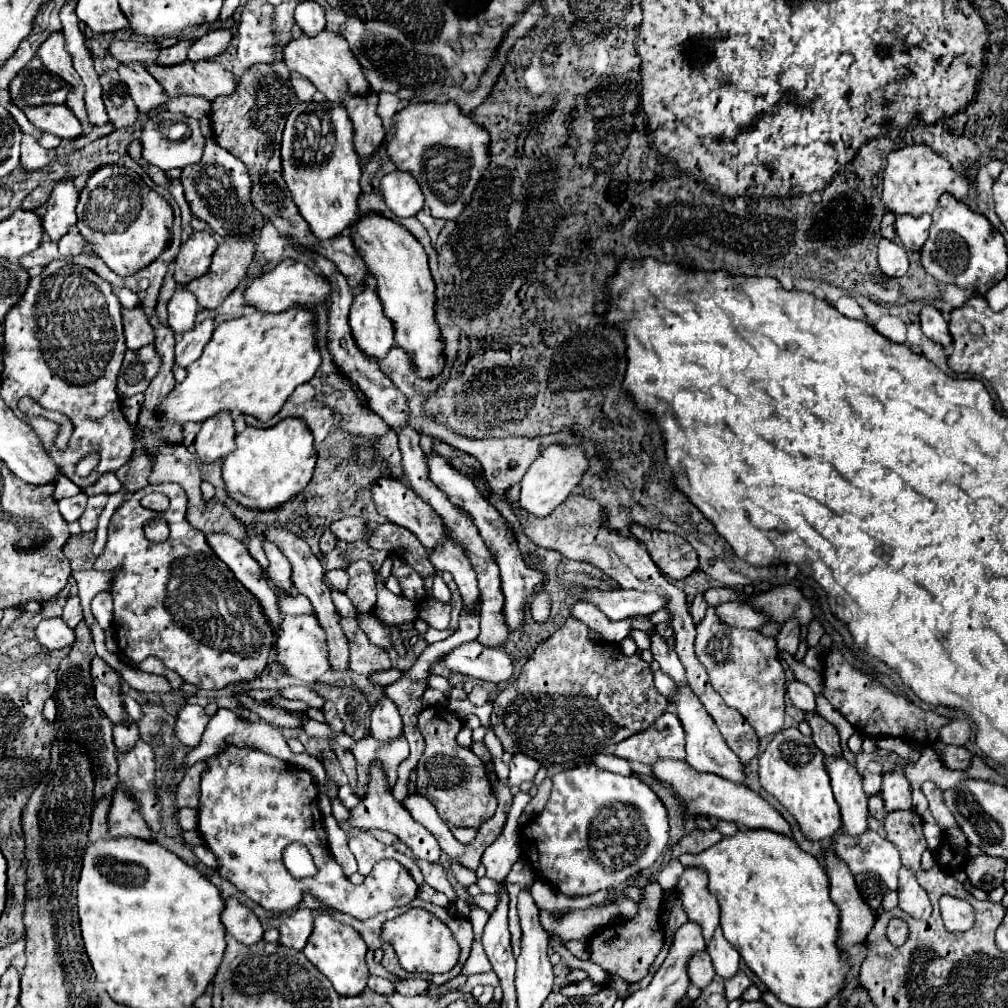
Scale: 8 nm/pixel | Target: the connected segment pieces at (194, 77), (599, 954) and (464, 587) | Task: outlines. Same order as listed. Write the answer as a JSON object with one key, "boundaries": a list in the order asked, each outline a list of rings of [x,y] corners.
{"boundaries":[[[[185,60],[169,68],[149,62],[145,64],[145,68],[171,96],[191,94],[215,100],[217,96],[231,94],[237,88],[235,74],[225,70],[217,60],[197,60],[197,62]]],[[[653,882],[643,888],[643,898],[637,902],[637,914],[633,918],[623,920],[615,926],[607,926],[589,940],[589,960],[599,964],[609,976],[621,976],[627,982],[639,982],[647,974],[647,968],[651,966],[651,962],[655,960],[655,956],[663,946],[663,924],[659,920],[661,912],[663,912],[663,888],[657,882]]],[[[451,536],[441,546],[441,550],[433,550],[429,558],[437,570],[447,570],[453,574],[453,580],[457,582],[461,598],[463,598],[463,612],[469,612],[469,614],[475,612],[475,606],[479,602],[475,570],[471,568],[469,560],[461,552],[461,548],[451,540]]]]}

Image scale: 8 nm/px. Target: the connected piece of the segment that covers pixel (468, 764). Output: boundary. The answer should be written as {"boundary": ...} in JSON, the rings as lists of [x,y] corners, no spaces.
{"boundary":[[[429,706],[419,714],[419,730],[425,738],[425,756],[419,760],[415,784],[417,792],[437,808],[443,822],[479,830],[481,824],[495,814],[497,798],[491,790],[485,764],[469,748],[457,744],[457,732],[462,726],[461,720],[445,706]]]}

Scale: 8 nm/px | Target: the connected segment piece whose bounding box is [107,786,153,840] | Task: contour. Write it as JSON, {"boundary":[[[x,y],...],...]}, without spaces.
{"boundary":[[[117,786],[115,790],[109,816],[107,816],[107,824],[109,824],[109,834],[113,838],[117,836],[135,836],[141,840],[153,838],[151,828],[147,828],[145,820],[139,816],[137,804],[129,800],[129,796],[121,790],[121,786]]]}

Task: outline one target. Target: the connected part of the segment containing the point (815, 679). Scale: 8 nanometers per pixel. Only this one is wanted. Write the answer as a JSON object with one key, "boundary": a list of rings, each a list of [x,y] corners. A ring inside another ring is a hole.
{"boundary":[[[780,650],[778,652],[779,656],[793,669],[796,679],[807,684],[814,691],[815,695],[823,694],[823,685],[821,684],[823,683],[823,678],[820,676],[820,673],[806,667],[802,662],[793,660],[789,654],[783,653]]]}

